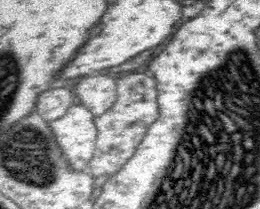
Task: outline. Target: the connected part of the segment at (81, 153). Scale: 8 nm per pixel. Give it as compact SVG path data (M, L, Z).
M82 103L73 104L64 116L49 122L60 151L76 171L87 170L93 157L98 136L94 116Z

